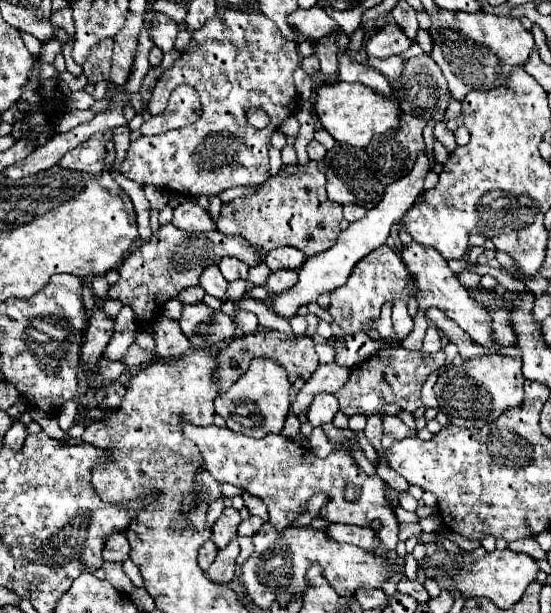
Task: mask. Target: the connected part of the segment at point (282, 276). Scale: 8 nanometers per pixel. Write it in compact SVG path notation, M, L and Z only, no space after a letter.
M277 270L267 280L267 288L273 296L293 288L295 284L297 284L297 270Z

